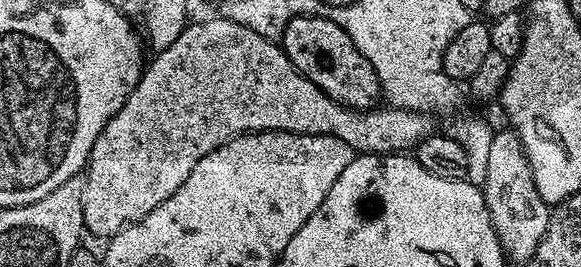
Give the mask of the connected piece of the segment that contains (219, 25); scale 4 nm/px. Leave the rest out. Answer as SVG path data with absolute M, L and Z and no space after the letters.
M223 17L206 19L203 23L191 22L168 49L157 52L154 60L145 64L136 89L124 101L124 105L104 125L100 137L92 145L90 160L84 168L86 188L84 205L84 228L101 241L109 241L116 233L133 223L139 223L156 205L168 201L184 181L188 173L196 169L200 157L208 157L220 145L237 135L259 131L287 131L301 135L331 135L356 153L363 155L393 155L417 148L436 127L425 111L409 111L393 105L378 105L373 109L358 111L346 107L328 97L288 57L281 46L266 40L244 25Z

